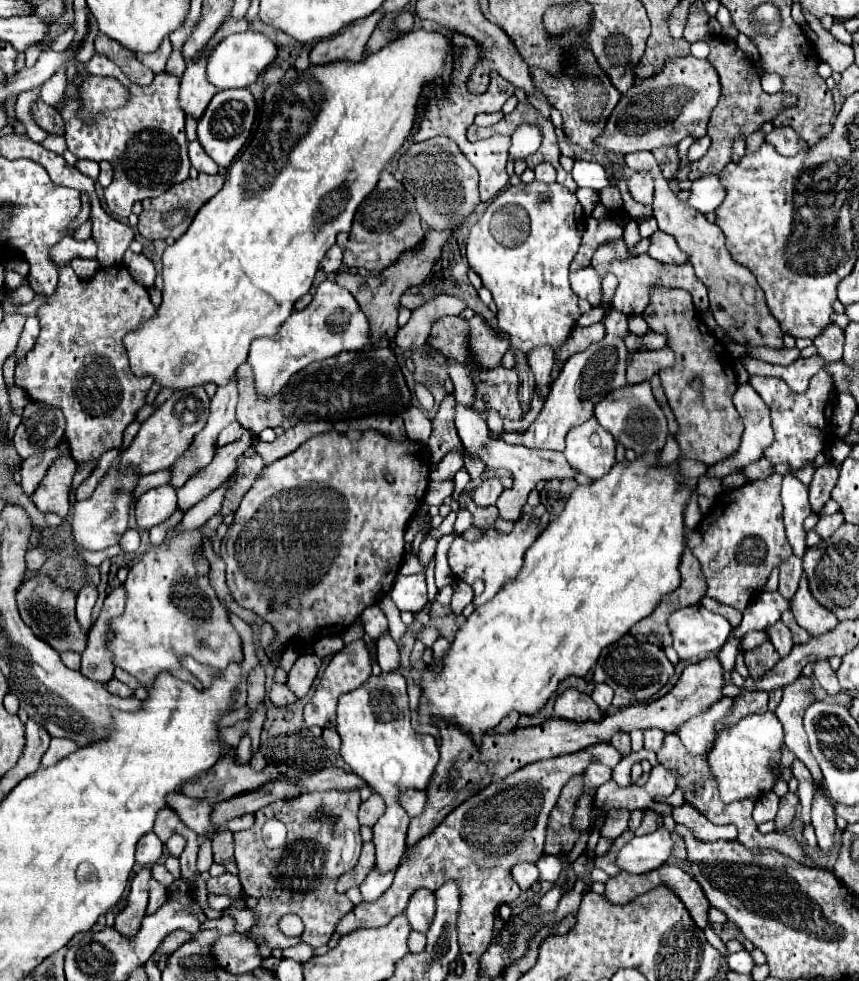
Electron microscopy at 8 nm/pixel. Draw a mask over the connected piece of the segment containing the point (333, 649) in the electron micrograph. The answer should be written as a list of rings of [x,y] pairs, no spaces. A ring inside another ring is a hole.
[[[326,635],[326,637],[318,639],[318,641],[314,643],[314,647],[312,647],[312,651],[314,651],[316,655],[320,655],[320,657],[334,655],[334,653],[338,653],[338,651],[342,651],[342,649],[344,649],[344,641],[342,641],[342,637],[338,637],[338,635]]]

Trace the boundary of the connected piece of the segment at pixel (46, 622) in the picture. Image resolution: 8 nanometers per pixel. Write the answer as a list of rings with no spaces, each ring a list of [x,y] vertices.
[[[38,575],[34,579],[22,581],[22,585],[18,587],[18,593],[16,593],[16,601],[18,601],[18,611],[20,611],[22,621],[32,629],[32,633],[36,637],[50,643],[58,653],[64,653],[64,651],[82,653],[84,651],[86,633],[80,629],[80,625],[76,621],[76,613],[74,613],[76,593],[72,589],[60,587],[60,603],[58,603],[58,585],[54,581],[50,581],[48,577]]]

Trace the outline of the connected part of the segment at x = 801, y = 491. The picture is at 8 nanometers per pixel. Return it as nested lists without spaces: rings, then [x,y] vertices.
[[[786,473],[782,481],[782,505],[784,505],[784,525],[786,525],[786,537],[790,547],[794,549],[796,557],[802,557],[806,551],[806,531],[802,527],[804,519],[812,513],[808,503],[808,485],[804,485],[796,475]]]

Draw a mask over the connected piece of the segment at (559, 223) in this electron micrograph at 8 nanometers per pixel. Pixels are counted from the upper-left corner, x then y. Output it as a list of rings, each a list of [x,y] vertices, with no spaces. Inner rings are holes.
[[[534,181],[530,185],[522,183],[520,187],[506,187],[470,229],[466,243],[468,263],[494,297],[500,329],[510,335],[512,345],[522,353],[540,345],[550,345],[556,351],[580,317],[578,297],[568,281],[568,267],[580,247],[584,223],[586,217],[582,205],[572,191],[558,183],[546,185]],[[540,195],[550,195],[550,201],[540,203]],[[502,205],[522,205],[526,209],[530,217],[530,235],[526,237],[524,247],[504,247],[492,237],[490,219]]]

